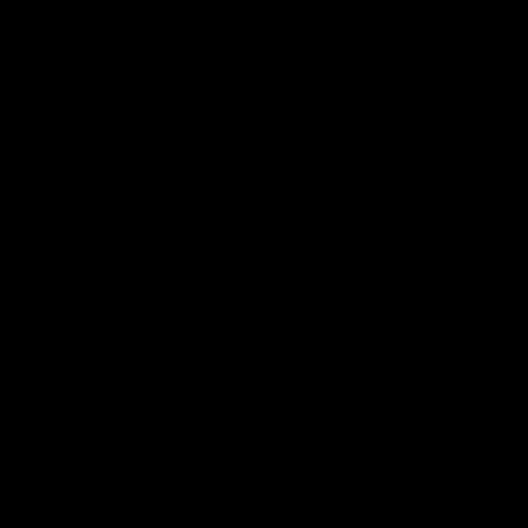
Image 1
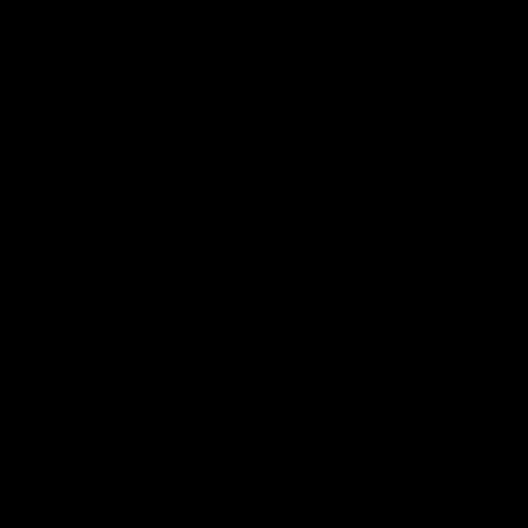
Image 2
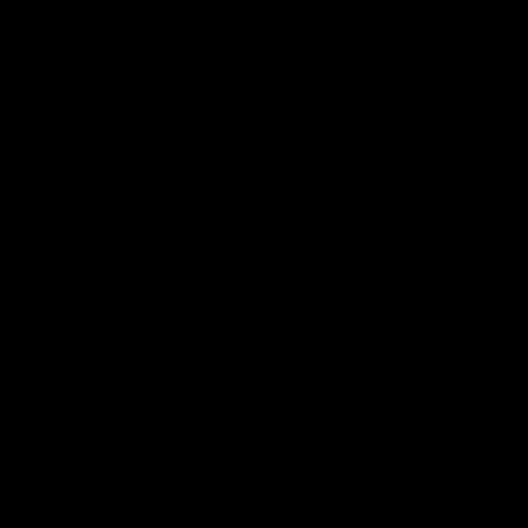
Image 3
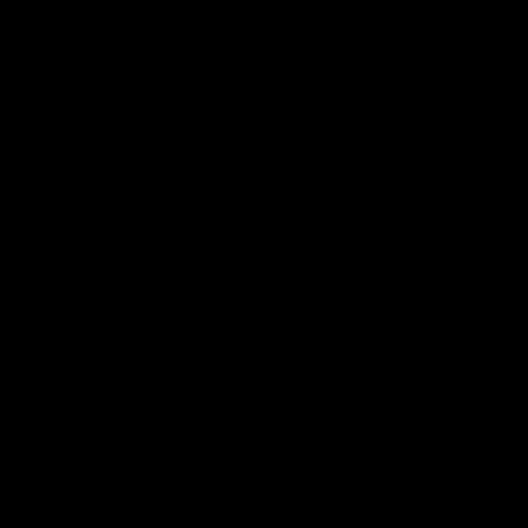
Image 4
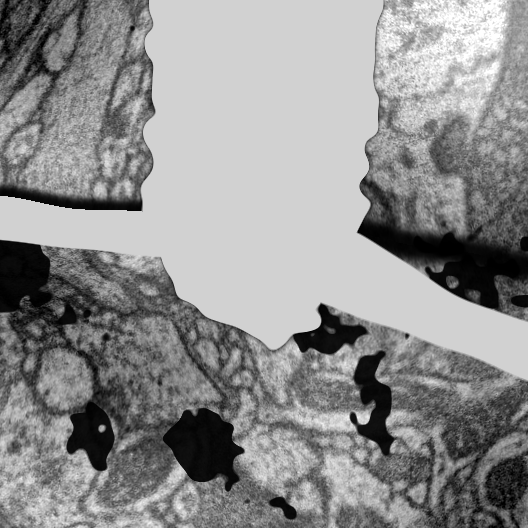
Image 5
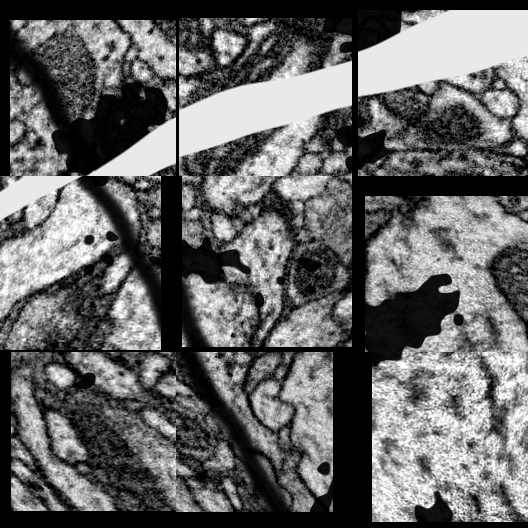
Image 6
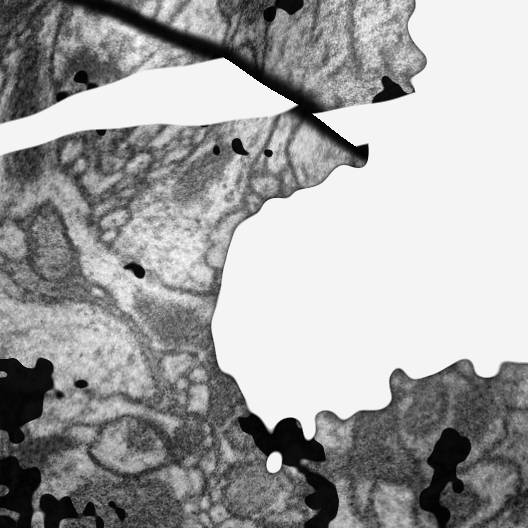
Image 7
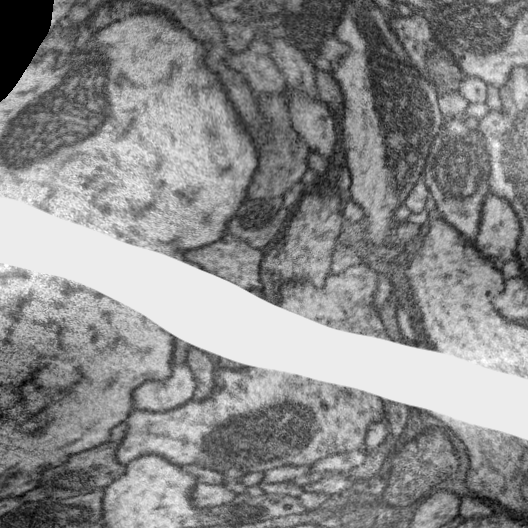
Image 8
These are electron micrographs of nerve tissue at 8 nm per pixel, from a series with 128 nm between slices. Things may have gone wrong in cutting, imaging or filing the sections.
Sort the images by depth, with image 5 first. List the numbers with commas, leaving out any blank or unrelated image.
5, 6, 8, 7

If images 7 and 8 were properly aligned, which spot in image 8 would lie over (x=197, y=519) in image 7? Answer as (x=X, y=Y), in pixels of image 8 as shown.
(x=497, y=101)

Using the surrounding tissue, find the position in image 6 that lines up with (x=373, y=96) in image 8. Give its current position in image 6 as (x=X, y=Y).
(x=247, y=165)

